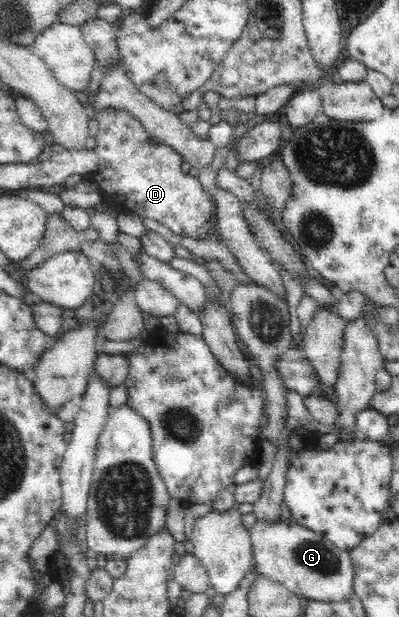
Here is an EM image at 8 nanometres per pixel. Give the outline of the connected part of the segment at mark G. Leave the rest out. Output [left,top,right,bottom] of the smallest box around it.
[247,520,354,601]

